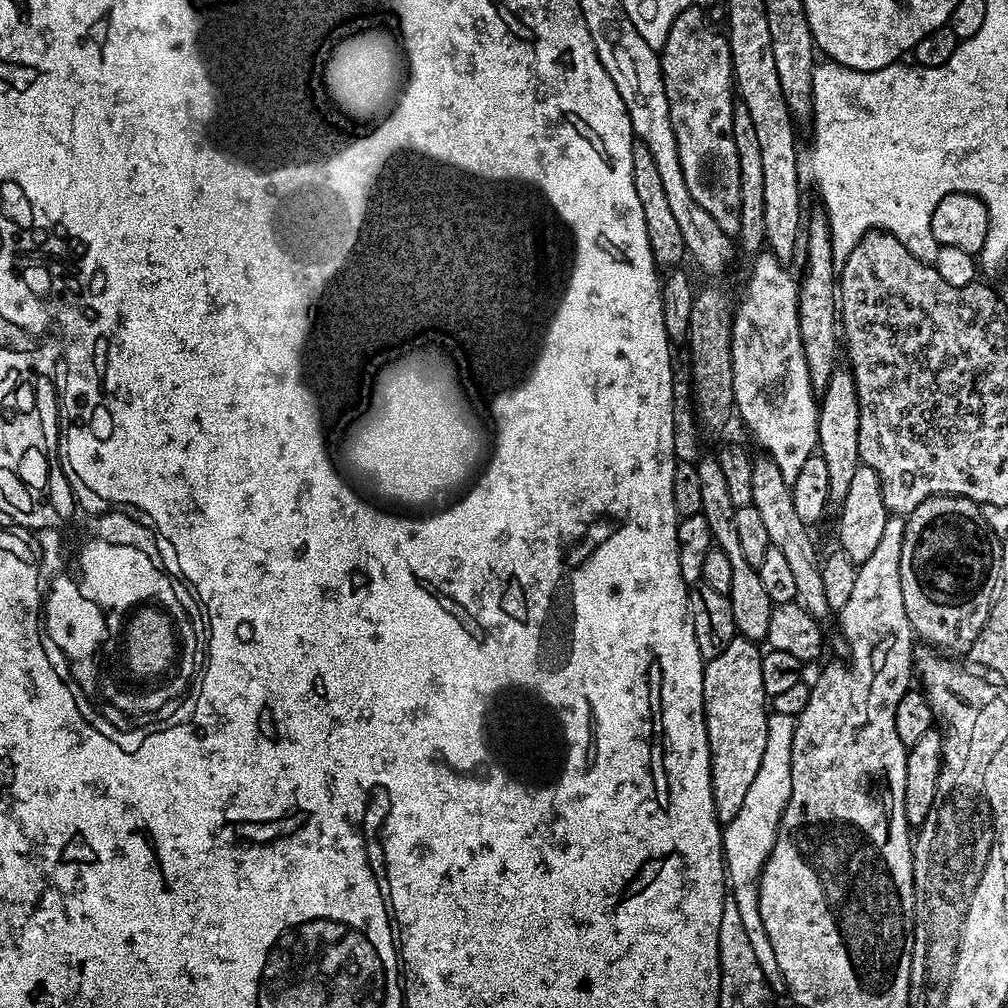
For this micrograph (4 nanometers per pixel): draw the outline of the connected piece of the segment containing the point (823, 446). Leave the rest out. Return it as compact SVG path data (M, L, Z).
M837 366L830 374L830 382L822 390L818 400L818 455L826 462L830 477L829 505L838 506L846 498L854 470L858 470L858 430L860 429L860 411L858 410L858 390L847 367Z

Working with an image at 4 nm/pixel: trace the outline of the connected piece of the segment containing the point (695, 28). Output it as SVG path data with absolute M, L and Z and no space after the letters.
M699 6L687 8L682 10L682 14L678 14L678 18L674 18L674 26L670 26L670 34L659 53L660 69L664 75L674 138L678 138L678 162L682 162L682 178L686 178L686 186L689 187L690 194L698 202L698 206L702 206L702 210L706 210L706 214L710 214L710 218L714 218L714 222L718 222L718 226L722 226L722 230L728 236L735 237L740 213L740 171L738 146L734 146L732 133L734 103L732 55L727 35L721 29L719 32L708 21L709 13L701 8Z

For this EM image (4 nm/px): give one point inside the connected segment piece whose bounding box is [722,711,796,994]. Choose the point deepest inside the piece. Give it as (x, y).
(748, 838)

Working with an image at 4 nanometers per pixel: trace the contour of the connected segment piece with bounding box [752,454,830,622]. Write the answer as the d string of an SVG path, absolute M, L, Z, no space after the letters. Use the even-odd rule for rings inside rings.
M757 455L753 459L754 475L752 476L752 504L758 510L758 515L766 525L766 534L770 534L770 542L773 548L782 550L782 554L791 567L792 577L798 586L796 600L806 609L815 620L827 621L830 616L828 599L826 598L826 586L822 582L821 553L816 553L816 544L812 541L810 525L802 522L798 518L798 513L794 511L793 485L790 485L782 478L782 472L769 456Z

